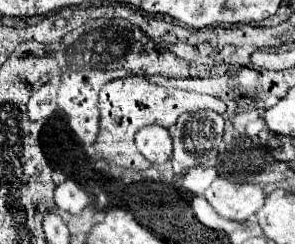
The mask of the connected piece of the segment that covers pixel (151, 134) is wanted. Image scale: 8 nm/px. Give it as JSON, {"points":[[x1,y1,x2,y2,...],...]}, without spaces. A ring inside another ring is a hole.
{"points":[[146,125,136,133,136,147,150,163,164,163,172,157,172,137,166,127]]}

